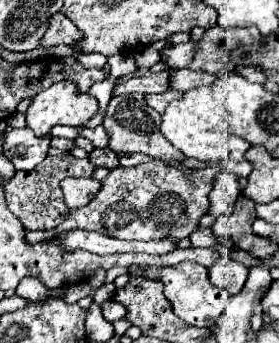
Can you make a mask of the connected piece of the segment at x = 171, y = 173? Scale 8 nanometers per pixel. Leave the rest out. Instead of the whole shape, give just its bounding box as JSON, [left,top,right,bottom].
[26,160,221,244]

